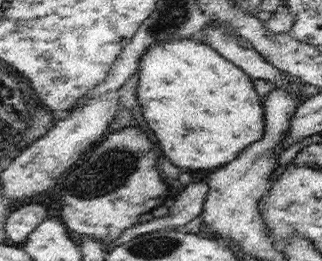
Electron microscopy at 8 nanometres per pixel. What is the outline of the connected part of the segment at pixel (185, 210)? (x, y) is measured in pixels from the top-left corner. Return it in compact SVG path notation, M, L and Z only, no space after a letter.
M206 180L189 183L178 196L174 196L176 202L168 209L167 216L153 218L151 222L138 224L122 232L122 237L116 239L112 245L126 243L134 239L136 235L156 231L156 229L182 229L183 226L202 214L202 206L204 206L208 192L209 185Z

